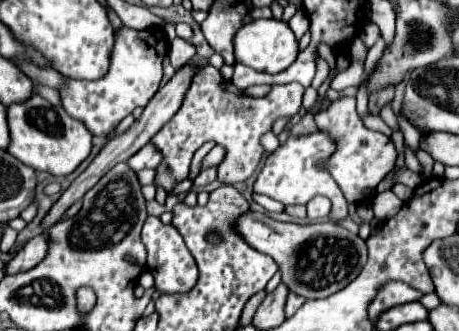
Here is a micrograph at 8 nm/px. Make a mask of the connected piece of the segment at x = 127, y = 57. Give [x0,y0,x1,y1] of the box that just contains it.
[61,27,167,135]

